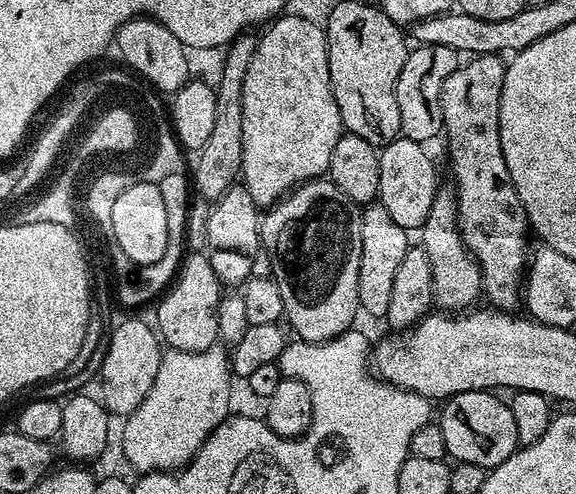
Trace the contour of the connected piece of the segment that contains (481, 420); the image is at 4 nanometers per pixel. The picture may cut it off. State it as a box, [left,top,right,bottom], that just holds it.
[442,389,519,471]

